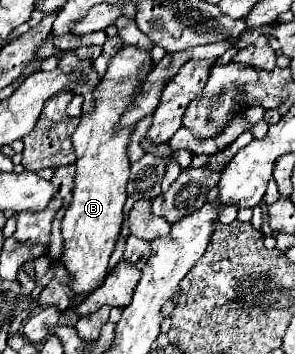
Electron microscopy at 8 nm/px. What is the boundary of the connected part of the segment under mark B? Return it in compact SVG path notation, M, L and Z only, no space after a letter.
M121 47L121 51L109 61L105 77L95 87L93 95L97 95L97 111L89 115L89 119L81 119L79 127L71 137L77 155L77 169L73 177L73 199L61 221L61 263L69 273L67 287L71 287L73 299L77 299L79 295L87 297L97 287L101 287L107 277L109 257L123 223L123 205L127 199L125 183L129 177L129 159L125 155L125 147L133 131L115 131L115 125L125 111L125 105L131 103L139 81L145 79L151 67L153 65L149 51Z

